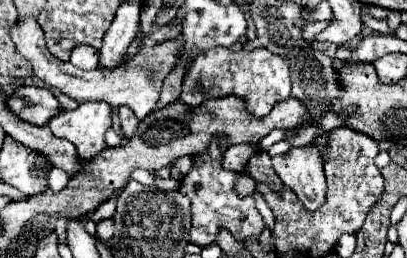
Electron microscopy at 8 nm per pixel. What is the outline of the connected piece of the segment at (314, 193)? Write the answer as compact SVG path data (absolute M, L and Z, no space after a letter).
M293 147L287 155L273 157L273 169L307 211L317 211L325 203L327 185L323 161L315 147Z

